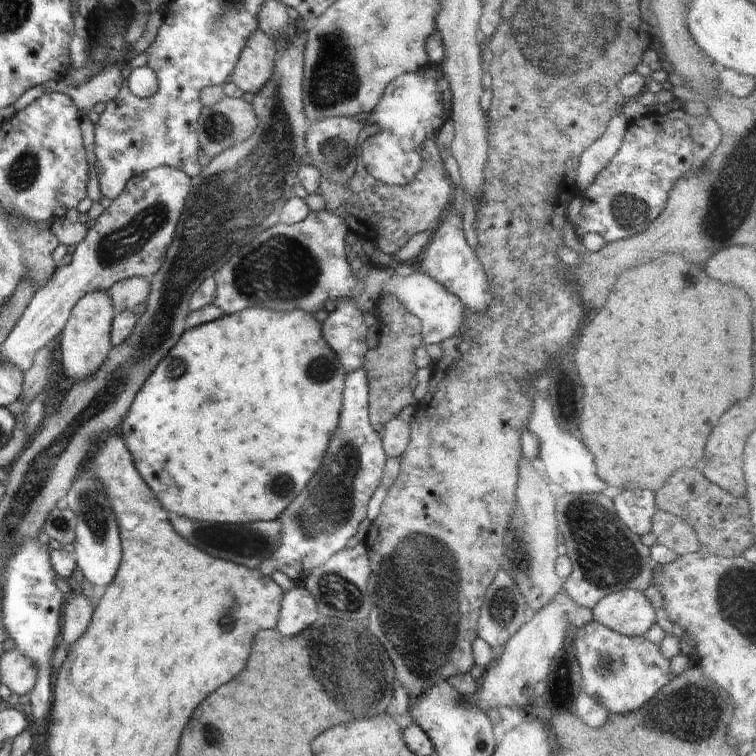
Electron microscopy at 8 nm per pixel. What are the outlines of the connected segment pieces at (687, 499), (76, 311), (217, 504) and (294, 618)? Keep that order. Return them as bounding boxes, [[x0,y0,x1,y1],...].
[[654,468,753,557],[58,291,114,386],[118,308,347,524],[277,587,320,636]]

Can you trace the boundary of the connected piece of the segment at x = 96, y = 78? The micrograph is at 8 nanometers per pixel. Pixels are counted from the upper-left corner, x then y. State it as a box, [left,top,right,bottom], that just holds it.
[44,63,121,112]

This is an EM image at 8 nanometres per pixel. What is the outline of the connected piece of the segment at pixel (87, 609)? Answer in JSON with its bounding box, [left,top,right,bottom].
[62,591,94,644]

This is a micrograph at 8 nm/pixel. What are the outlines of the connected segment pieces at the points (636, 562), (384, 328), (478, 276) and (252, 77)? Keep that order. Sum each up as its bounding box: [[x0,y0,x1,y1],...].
[[556,492,655,609],[363,294,422,433],[413,209,492,313],[230,30,278,94]]

